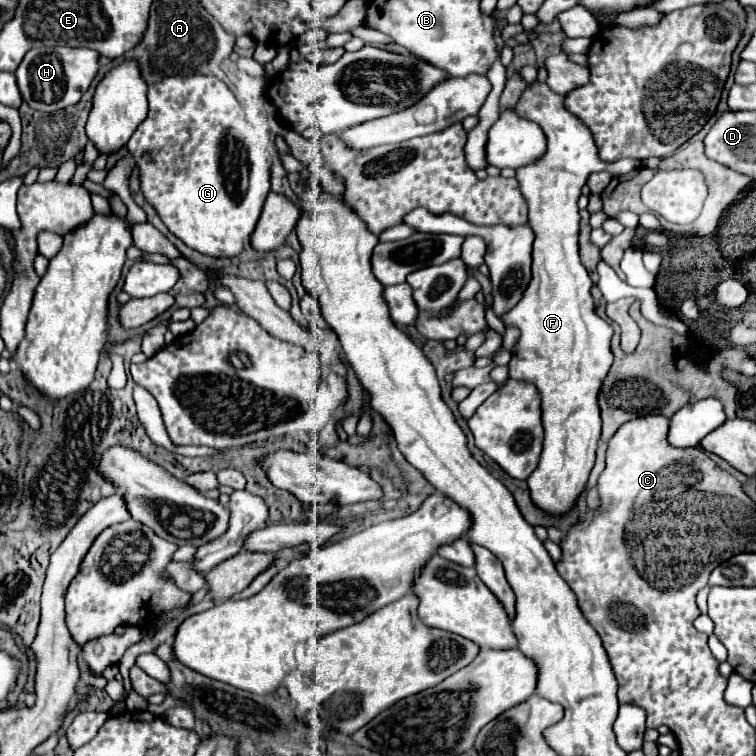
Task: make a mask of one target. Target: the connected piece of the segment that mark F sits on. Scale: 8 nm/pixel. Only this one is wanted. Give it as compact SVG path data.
M530 83L520 101L516 103L516 113L520 117L526 117L530 121L536 121L544 135L548 137L548 153L526 167L516 169L516 179L520 181L520 191L524 199L528 201L528 223L536 233L534 251L532 251L532 281L526 287L522 299L516 307L512 307L508 313L504 313L502 321L504 325L512 325L520 331L520 337L512 349L512 361L508 365L510 379L526 379L534 381L542 395L542 423L544 423L544 451L540 457L540 463L536 471L528 477L530 497L532 503L552 515L562 517L566 515L574 503L578 501L580 493L586 487L588 475L596 461L596 447L600 439L600 407L598 407L598 393L604 377L608 375L608 369L612 367L612 351L610 351L610 337L614 329L596 315L594 301L590 295L590 275L580 263L578 255L578 197L580 189L584 187L588 175L592 171L608 171L610 175L624 175L632 169L640 167L640 161L636 159L620 159L614 163L604 163L598 157L598 149L594 145L592 133L572 115L564 109L564 97L554 93L546 83Z

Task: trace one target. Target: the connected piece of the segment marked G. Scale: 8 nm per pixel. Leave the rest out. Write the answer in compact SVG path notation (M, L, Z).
M164 77L160 83L148 87L146 97L148 117L126 143L126 149L134 157L146 157L152 151L152 157L146 159L148 163L138 163L140 189L146 201L156 209L164 225L188 247L212 257L236 257L246 249L248 237L260 219L266 195L270 193L268 139L256 133L244 119L238 99L228 85L216 77Z

